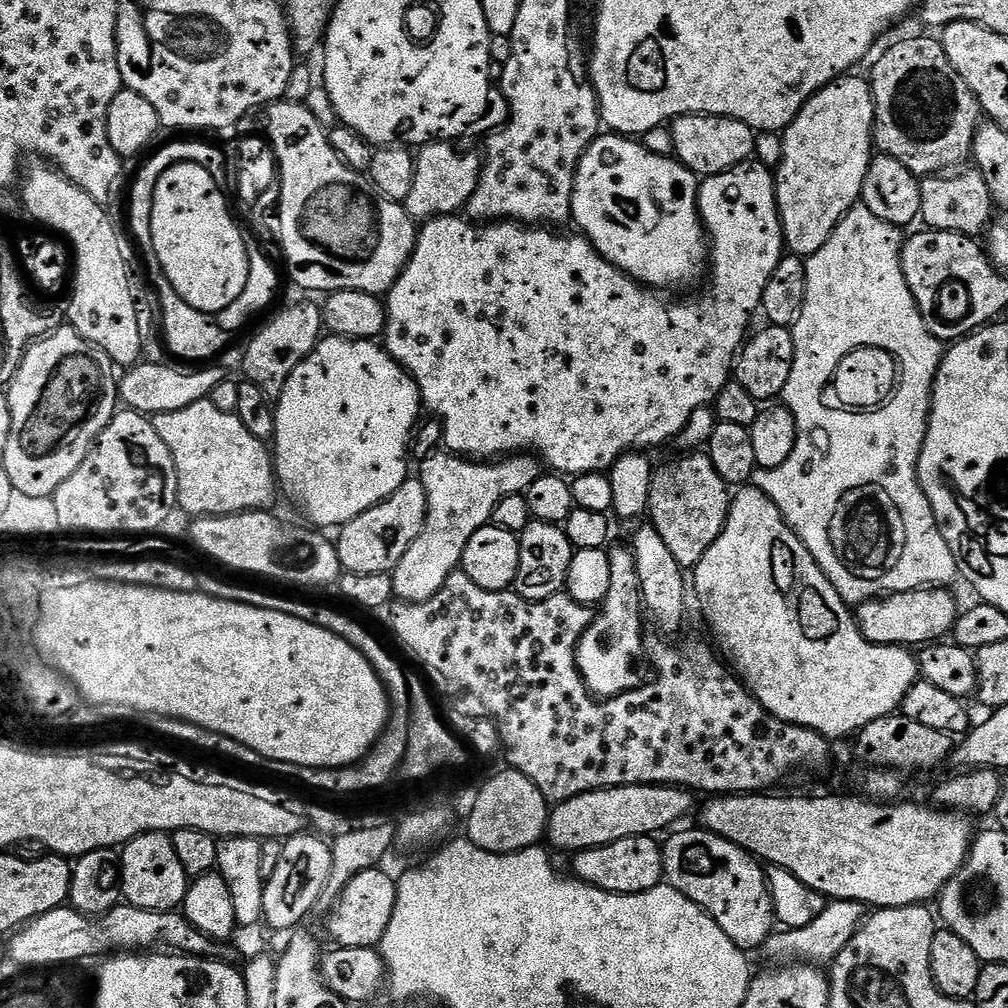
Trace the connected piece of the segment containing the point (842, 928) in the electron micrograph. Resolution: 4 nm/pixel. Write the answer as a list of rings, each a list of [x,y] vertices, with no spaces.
[[[829,899],[825,903],[822,914],[818,914],[814,922],[801,928],[773,931],[768,941],[762,945],[762,952],[765,952],[776,966],[795,963],[797,960],[814,966],[824,966],[836,959],[837,954],[846,946],[846,942],[850,942],[850,938],[856,936],[857,930],[865,919],[865,905],[859,904],[858,901]]]

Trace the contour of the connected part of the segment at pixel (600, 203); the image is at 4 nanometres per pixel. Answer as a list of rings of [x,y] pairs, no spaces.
[[[600,134],[592,141],[592,145],[582,154],[580,165],[576,168],[574,178],[574,194],[572,195],[572,220],[577,224],[579,231],[592,243],[618,270],[622,270],[627,276],[633,276],[637,282],[649,288],[657,290],[669,290],[668,288],[688,288],[696,284],[700,279],[705,279],[706,265],[710,260],[710,244],[706,239],[704,222],[700,218],[700,186],[696,173],[691,172],[685,164],[671,156],[659,156],[650,154],[650,150],[644,148],[639,139],[629,138],[619,134]]]

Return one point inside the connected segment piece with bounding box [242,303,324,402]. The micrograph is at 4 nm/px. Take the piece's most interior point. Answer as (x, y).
(278, 350)

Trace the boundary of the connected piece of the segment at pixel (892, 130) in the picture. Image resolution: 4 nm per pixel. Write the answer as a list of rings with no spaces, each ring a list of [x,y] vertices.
[[[935,35],[916,36],[913,40],[900,40],[893,48],[888,48],[876,60],[872,68],[870,83],[872,85],[872,101],[876,103],[876,123],[872,125],[872,139],[875,147],[890,158],[898,158],[906,170],[910,170],[918,178],[935,176],[956,170],[972,154],[972,143],[976,137],[976,129],[982,123],[982,109],[976,96],[966,86],[966,82],[950,66],[950,58],[946,58],[946,50]]]

